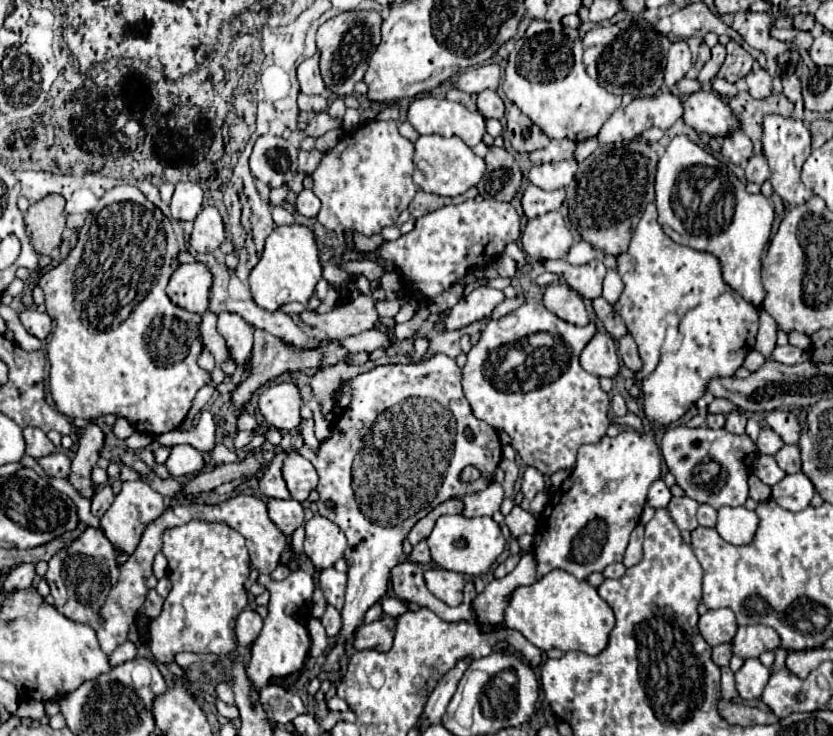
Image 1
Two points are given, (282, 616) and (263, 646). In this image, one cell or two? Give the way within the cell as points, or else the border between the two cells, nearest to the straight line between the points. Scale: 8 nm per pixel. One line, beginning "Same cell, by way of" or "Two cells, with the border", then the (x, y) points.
Same cell, by way of (267, 633)

